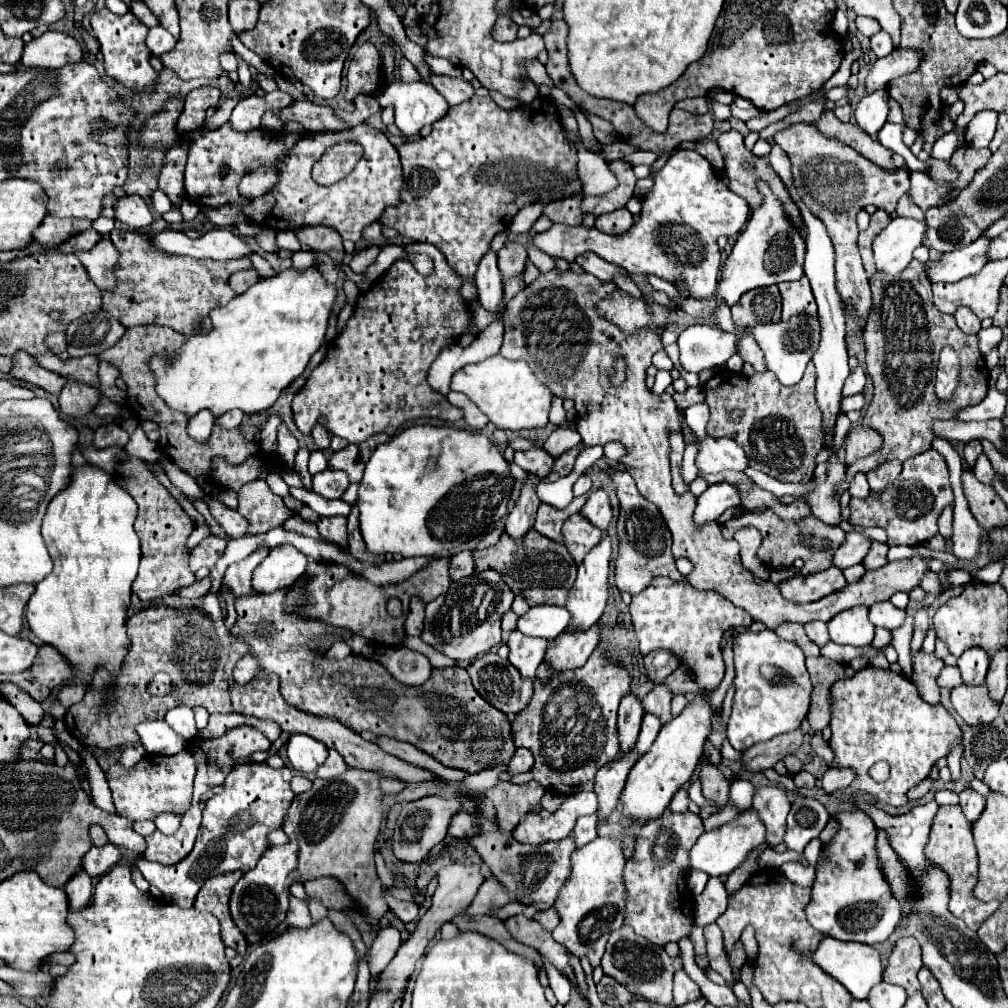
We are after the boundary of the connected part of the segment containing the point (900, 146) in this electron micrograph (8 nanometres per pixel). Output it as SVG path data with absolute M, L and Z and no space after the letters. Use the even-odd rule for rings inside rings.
M886 123L880 133L878 133L878 141L888 147L890 151L902 155L902 157L910 157L910 149L902 143L902 125L894 125L894 123Z

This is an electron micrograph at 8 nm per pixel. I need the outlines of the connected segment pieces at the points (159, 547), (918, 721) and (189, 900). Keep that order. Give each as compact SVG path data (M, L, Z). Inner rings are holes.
M130 457L130 461L114 473L114 479L120 487L124 487L132 495L132 499L138 503L140 509L136 519L136 533L142 543L142 561L136 581L132 583L132 591L143 602L152 602L153 594L172 595L178 589L192 585L196 577L192 571L188 571L186 539L194 529L194 521L174 501L174 497L166 491L166 487L158 481L158 477L148 469L146 461Z
M864 667L852 679L836 681L832 701L830 749L834 759L828 767L852 769L856 773L852 783L854 793L868 795L874 803L892 805L896 809L908 805L906 793L930 775L934 763L944 757L950 745L962 735L946 707L922 701L914 683L892 669ZM876 761L890 765L890 777L884 783L876 783L868 775Z
M268 763L236 765L226 777L222 791L218 791L204 805L200 833L189 855L180 863L176 863L172 871L170 867L150 862L143 856L139 856L136 860L136 867L150 885L162 891L168 903L180 909L190 909L198 889L186 891L186 887L200 887L204 885L206 879L214 877L216 873L226 873L236 869L250 871L256 867L260 855L268 849L266 835L274 829L280 829L282 819L294 799L294 793L290 789L290 779L292 779L292 771L288 767L272 769ZM170 873L172 873L172 881L170 881ZM180 889L184 889L184 893Z

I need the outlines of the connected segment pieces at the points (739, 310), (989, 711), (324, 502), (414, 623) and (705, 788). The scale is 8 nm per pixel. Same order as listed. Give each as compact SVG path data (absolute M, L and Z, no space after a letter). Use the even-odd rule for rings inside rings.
M776 285L760 287L744 293L732 307L732 319L742 327L756 327L762 323L778 323L782 297Z
M984 683L978 687L954 687L952 705L968 725L992 723L1000 707L1000 703L994 703L994 699L990 699L990 691L986 691Z
M290 487L290 495L298 501L302 501L304 505L312 507L316 513L326 515L326 517L348 515L350 513L350 505L342 499L326 499L318 493L312 493L312 491L306 491L306 489L300 489L300 487Z
M416 599L416 607L410 607L408 613L408 621L406 621L406 631L410 635L420 635L422 627L424 627L424 603L420 599Z
M702 755L700 759L700 773L698 779L702 783L702 795L706 797L708 805L700 810L702 820L717 813L716 807L724 807L726 799L728 799L728 789L730 789L730 781L722 775L722 771L710 761L708 755Z

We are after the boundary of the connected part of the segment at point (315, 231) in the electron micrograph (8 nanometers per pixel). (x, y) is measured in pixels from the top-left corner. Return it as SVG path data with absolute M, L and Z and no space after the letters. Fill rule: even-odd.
M300 227L294 233L296 233L300 243L308 243L312 249L322 251L336 261L342 261L342 257L344 257L342 237L334 229L328 229L328 227Z

